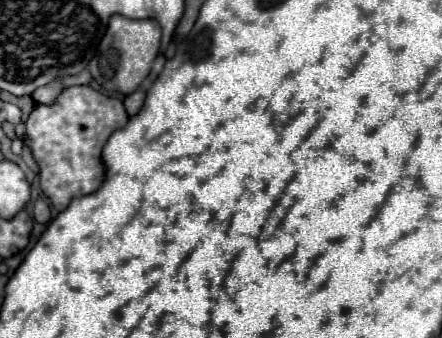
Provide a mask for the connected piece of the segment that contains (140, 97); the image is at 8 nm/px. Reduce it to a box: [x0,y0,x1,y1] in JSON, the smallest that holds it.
[123,86,145,116]

